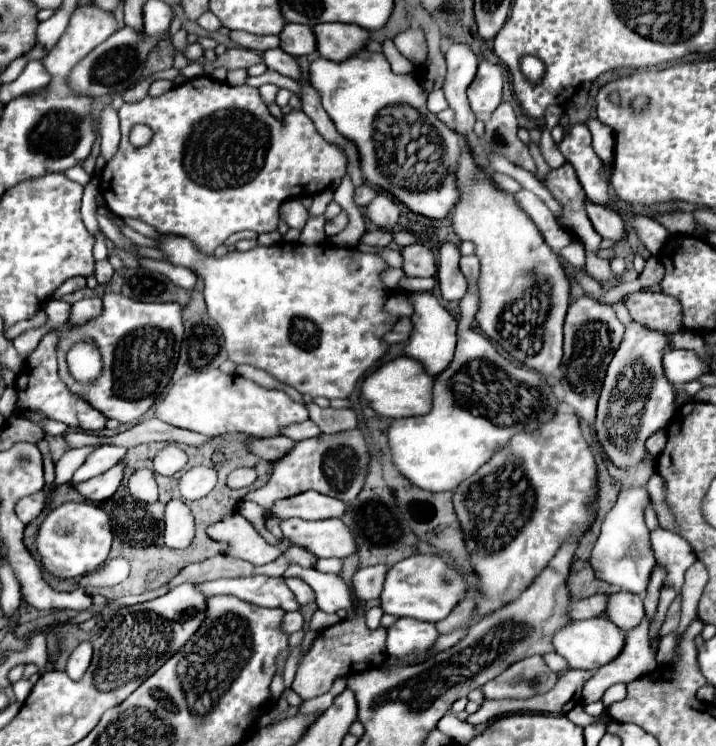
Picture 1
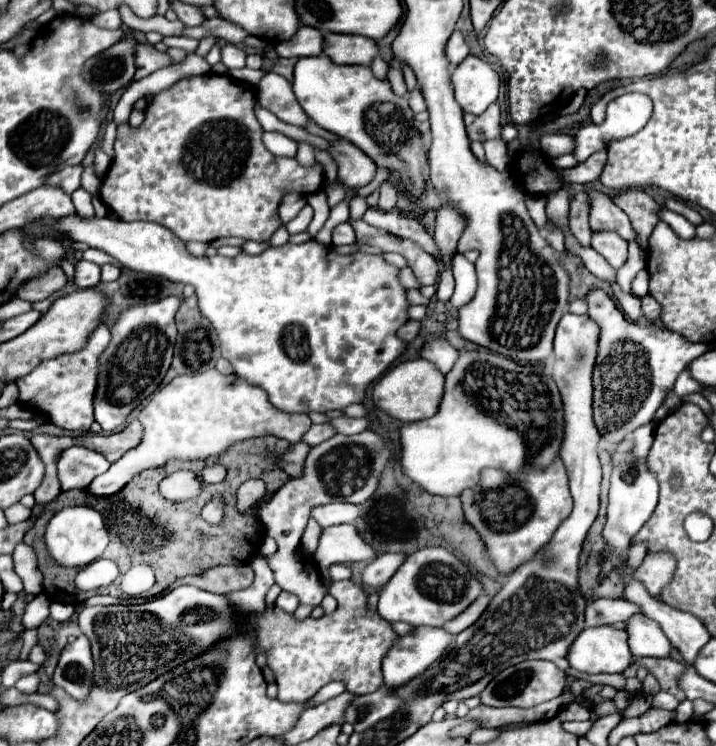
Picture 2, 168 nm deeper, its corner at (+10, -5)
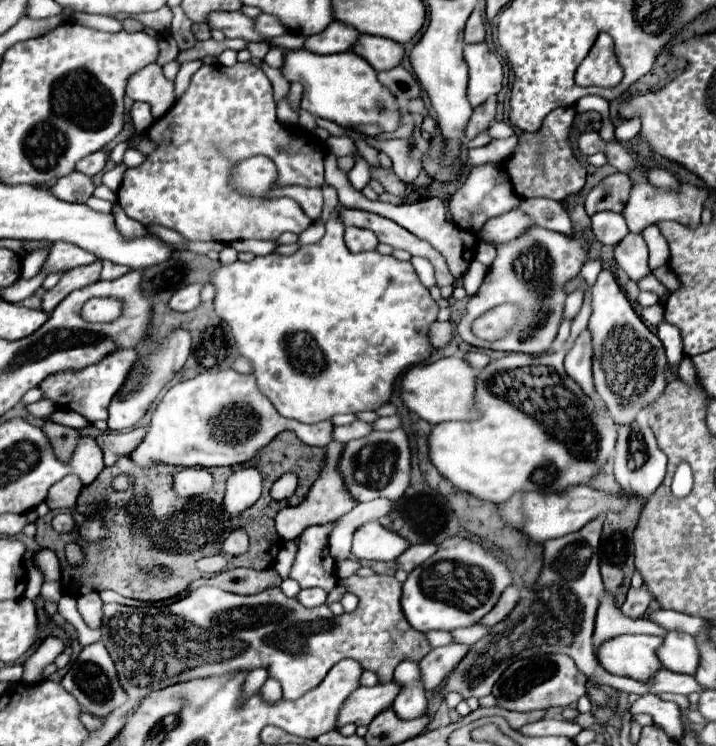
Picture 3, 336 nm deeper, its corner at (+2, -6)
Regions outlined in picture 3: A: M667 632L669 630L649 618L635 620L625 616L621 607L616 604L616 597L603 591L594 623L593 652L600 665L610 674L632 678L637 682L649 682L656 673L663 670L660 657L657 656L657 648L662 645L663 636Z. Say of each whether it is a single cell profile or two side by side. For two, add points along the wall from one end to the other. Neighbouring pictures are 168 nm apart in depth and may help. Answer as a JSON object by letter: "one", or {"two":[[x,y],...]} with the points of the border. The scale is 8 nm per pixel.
{"A":{"two":[[662,637],[652,634],[634,633],[617,635],[607,639],[600,646],[597,654]]}}

